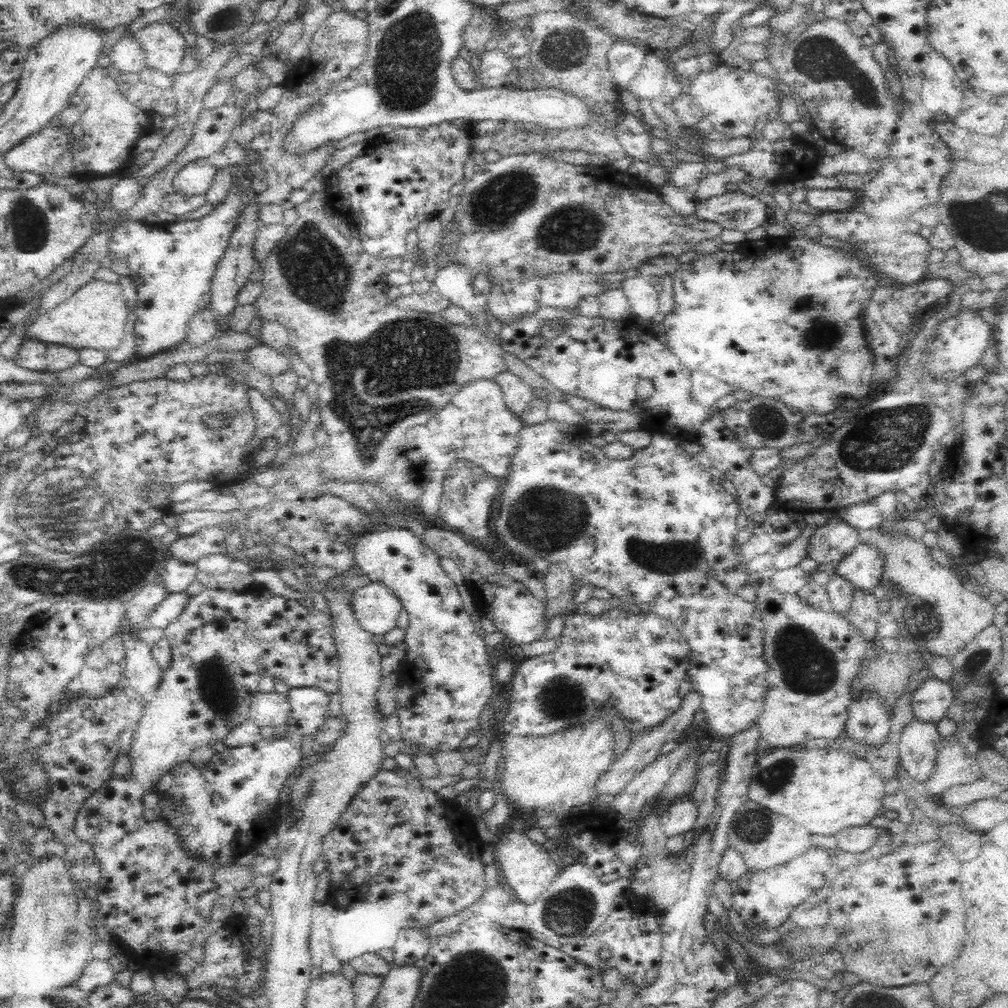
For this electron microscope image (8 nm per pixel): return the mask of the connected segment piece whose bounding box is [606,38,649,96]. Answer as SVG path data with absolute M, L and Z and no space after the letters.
M618 38L607 52L606 59L613 81L626 96L628 86L642 66L648 51L643 46Z

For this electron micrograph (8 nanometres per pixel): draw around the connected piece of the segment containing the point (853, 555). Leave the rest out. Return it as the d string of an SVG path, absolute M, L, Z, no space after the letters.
M858 543L857 547L840 562L831 568L834 573L854 585L854 590L879 590L879 581L882 578L884 555L874 545Z

